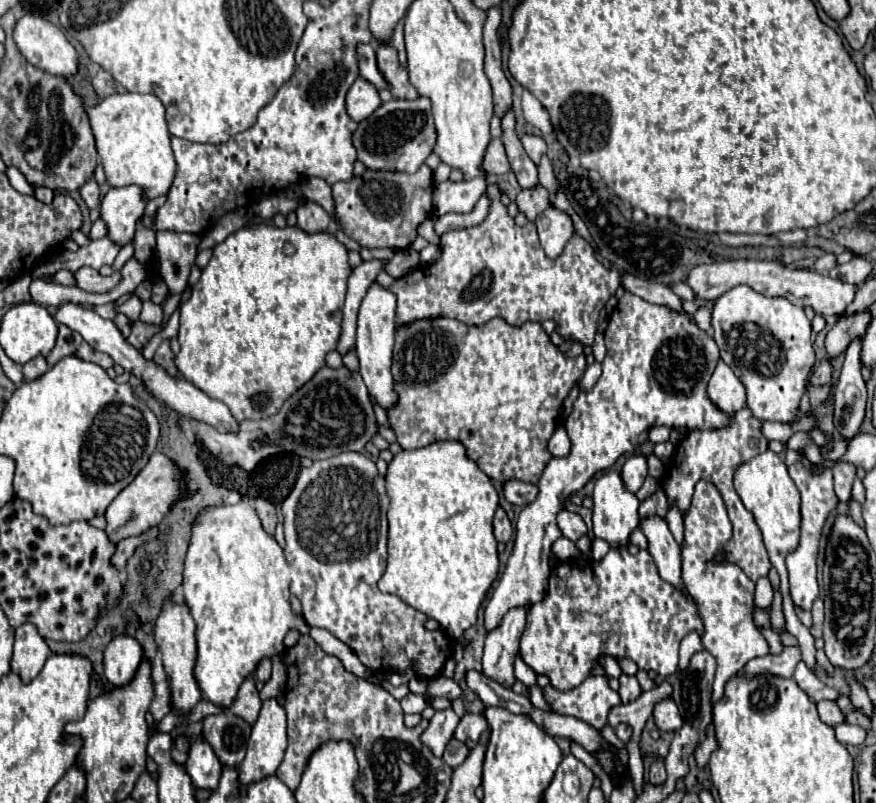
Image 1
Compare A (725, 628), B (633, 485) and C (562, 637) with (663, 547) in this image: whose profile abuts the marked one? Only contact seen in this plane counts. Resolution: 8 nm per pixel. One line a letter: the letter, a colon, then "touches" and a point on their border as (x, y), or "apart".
A: touches (680, 569)
B: apart
C: touches (659, 573)

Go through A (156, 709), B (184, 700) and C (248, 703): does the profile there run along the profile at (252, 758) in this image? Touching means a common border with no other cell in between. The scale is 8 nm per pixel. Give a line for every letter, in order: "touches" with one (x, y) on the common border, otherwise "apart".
A: apart
B: apart
C: touches (259, 712)

